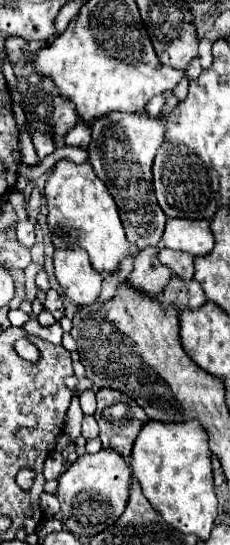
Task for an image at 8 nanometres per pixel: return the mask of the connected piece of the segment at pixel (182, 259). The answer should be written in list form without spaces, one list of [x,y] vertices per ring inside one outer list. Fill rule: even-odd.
[[[163,248],[159,254],[159,260],[161,260],[161,264],[169,266],[173,270],[173,274],[177,274],[179,278],[185,278],[185,280],[193,278],[195,256],[191,256],[189,252],[175,252],[175,250]]]

